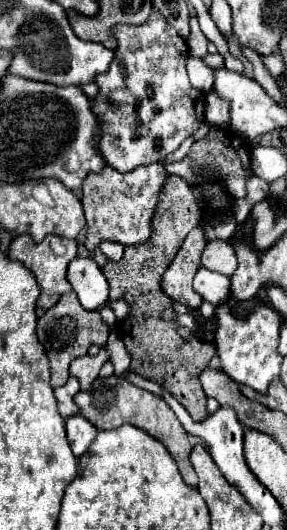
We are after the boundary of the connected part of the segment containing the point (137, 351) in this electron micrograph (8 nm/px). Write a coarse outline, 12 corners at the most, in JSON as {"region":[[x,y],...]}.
{"region":[[170,176],[146,244],[102,270],[130,316],[118,334],[130,370],[206,418],[198,382],[216,346],[186,342],[160,278],[202,210]]}

